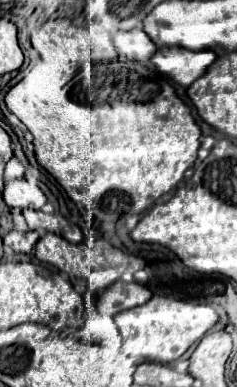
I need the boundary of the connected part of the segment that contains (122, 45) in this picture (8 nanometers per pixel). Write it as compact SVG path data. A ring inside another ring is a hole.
M134 28L128 32L118 32L114 36L114 46L116 46L116 50L120 50L122 54L130 56L136 62L146 62L156 52L154 42L140 28Z

